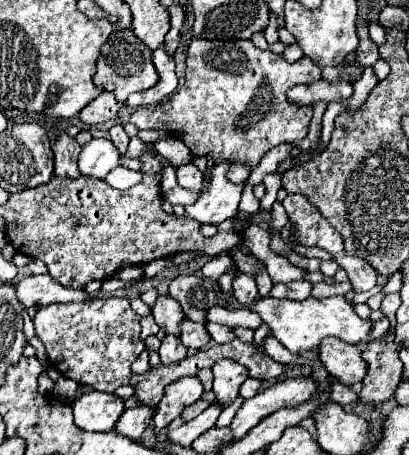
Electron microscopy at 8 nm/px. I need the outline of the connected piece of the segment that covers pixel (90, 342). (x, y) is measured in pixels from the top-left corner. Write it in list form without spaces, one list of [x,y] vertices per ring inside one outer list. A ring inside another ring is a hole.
[[[95,298],[87,302],[49,304],[37,310],[35,334],[45,346],[49,364],[65,378],[95,388],[97,392],[115,392],[129,382],[131,364],[145,350],[139,338],[139,316],[131,310],[127,298]]]

